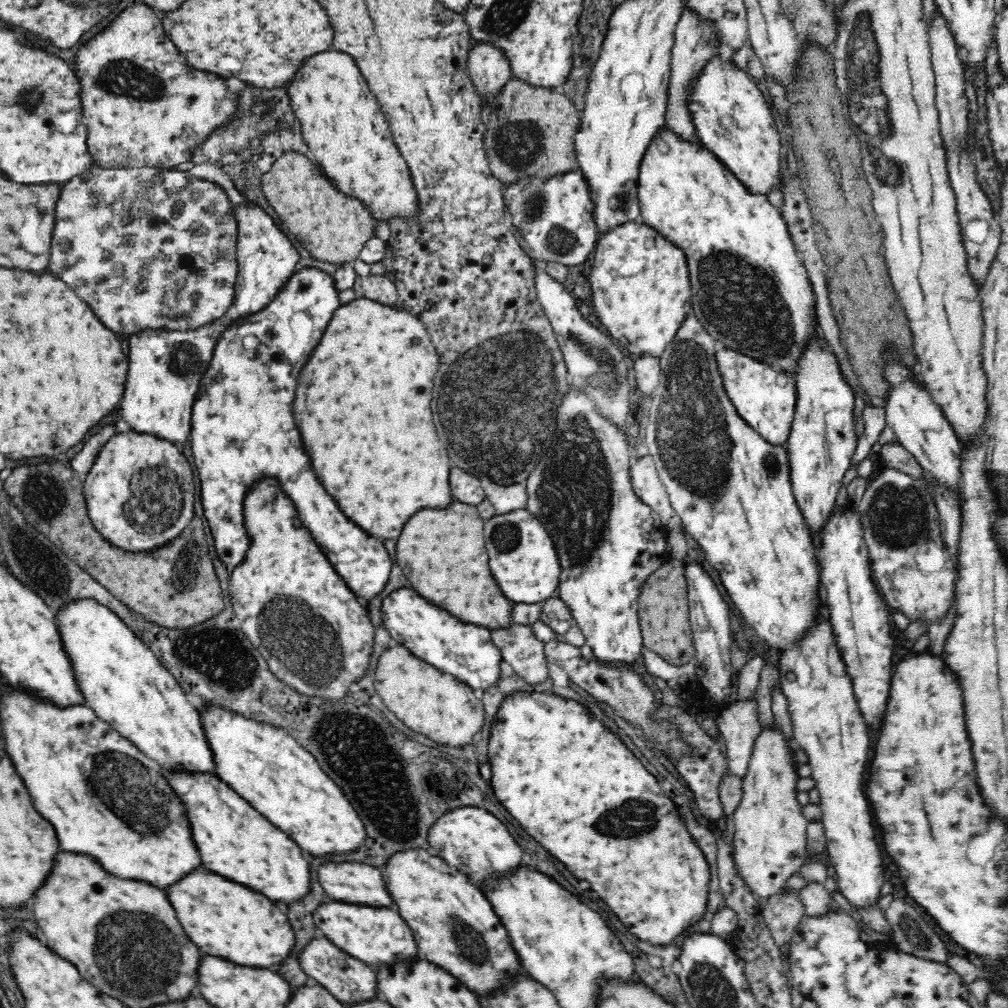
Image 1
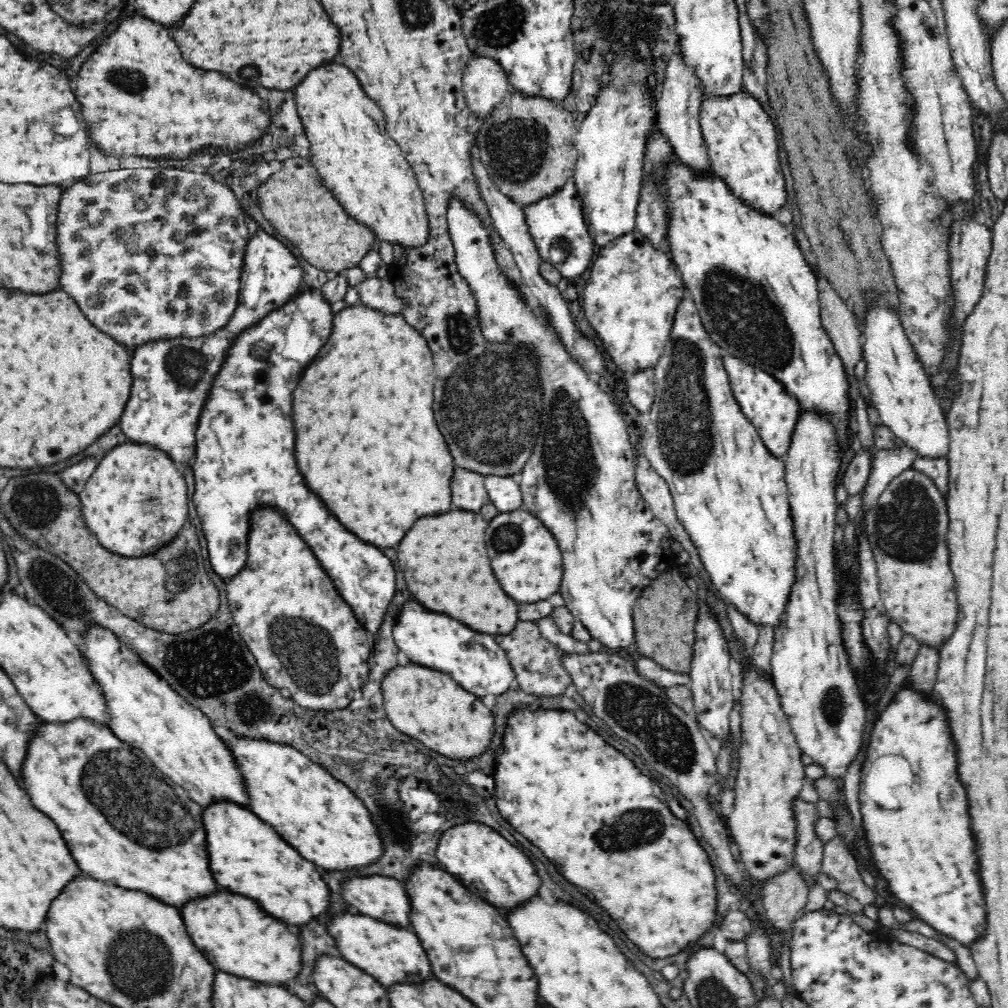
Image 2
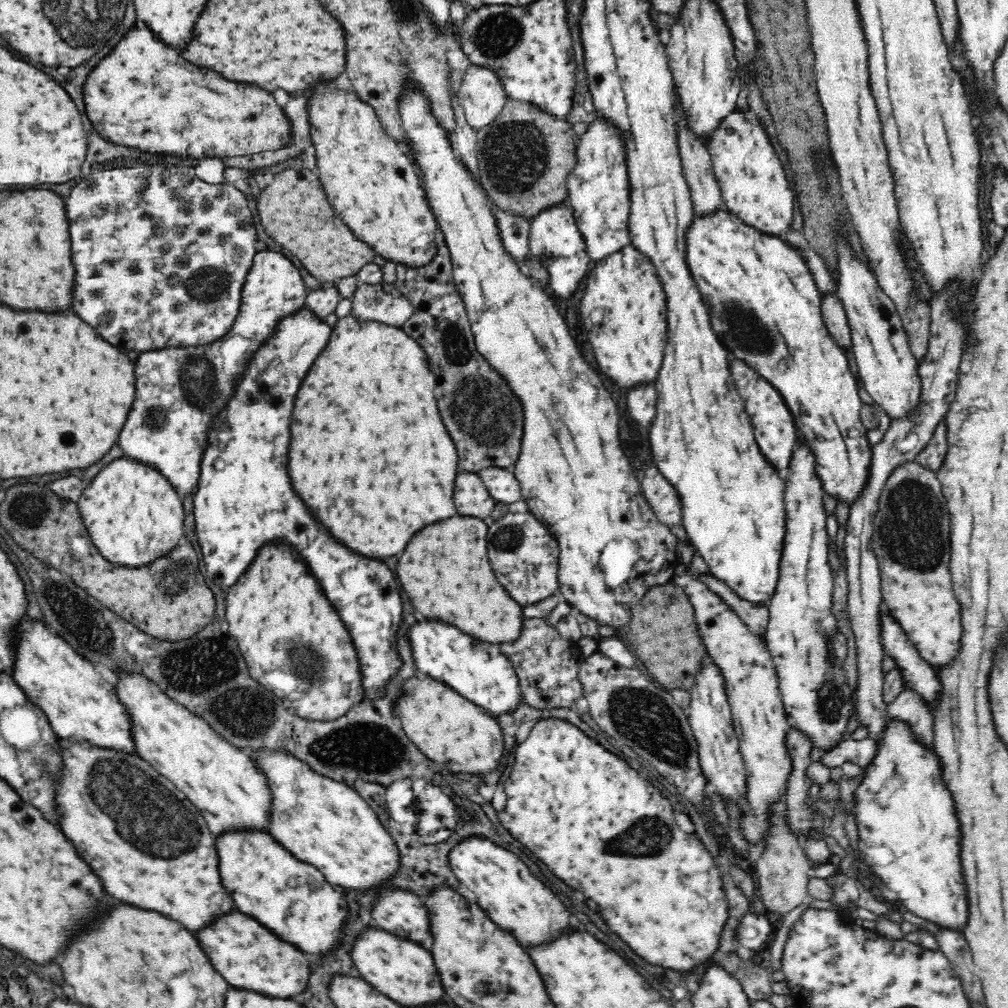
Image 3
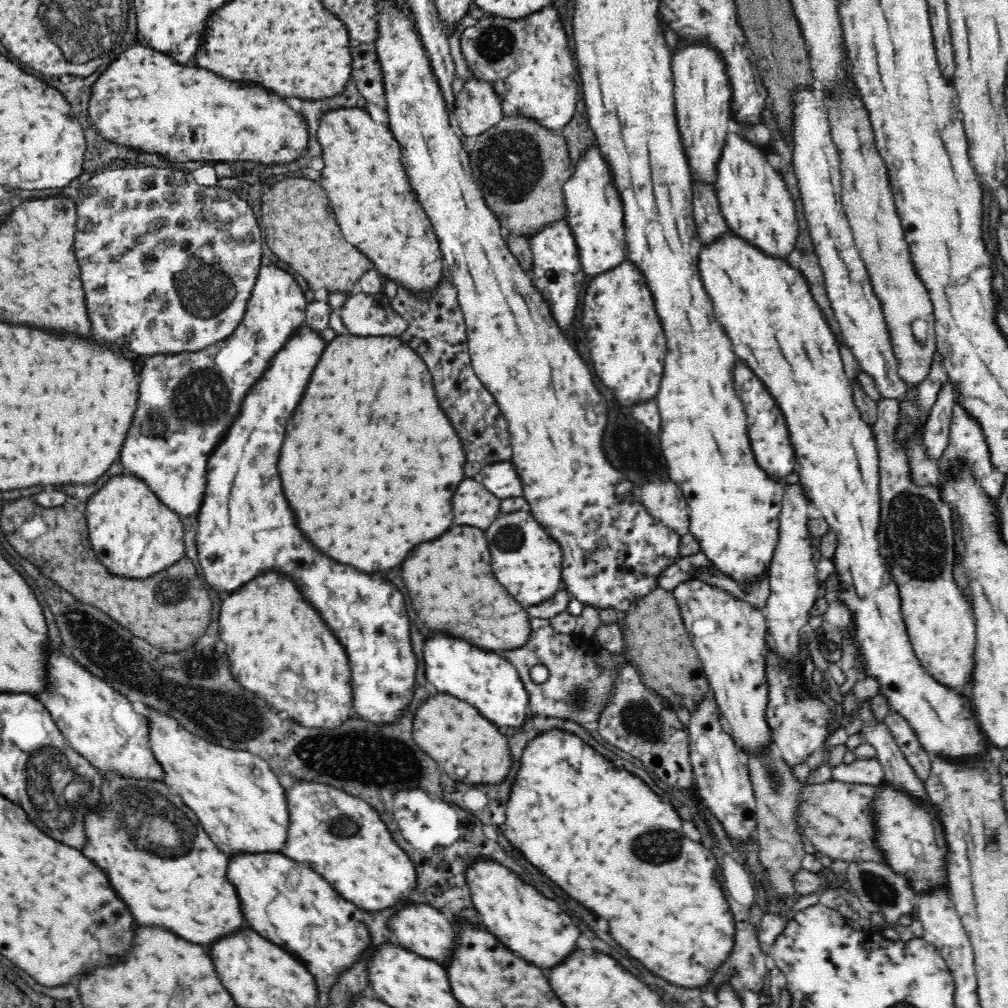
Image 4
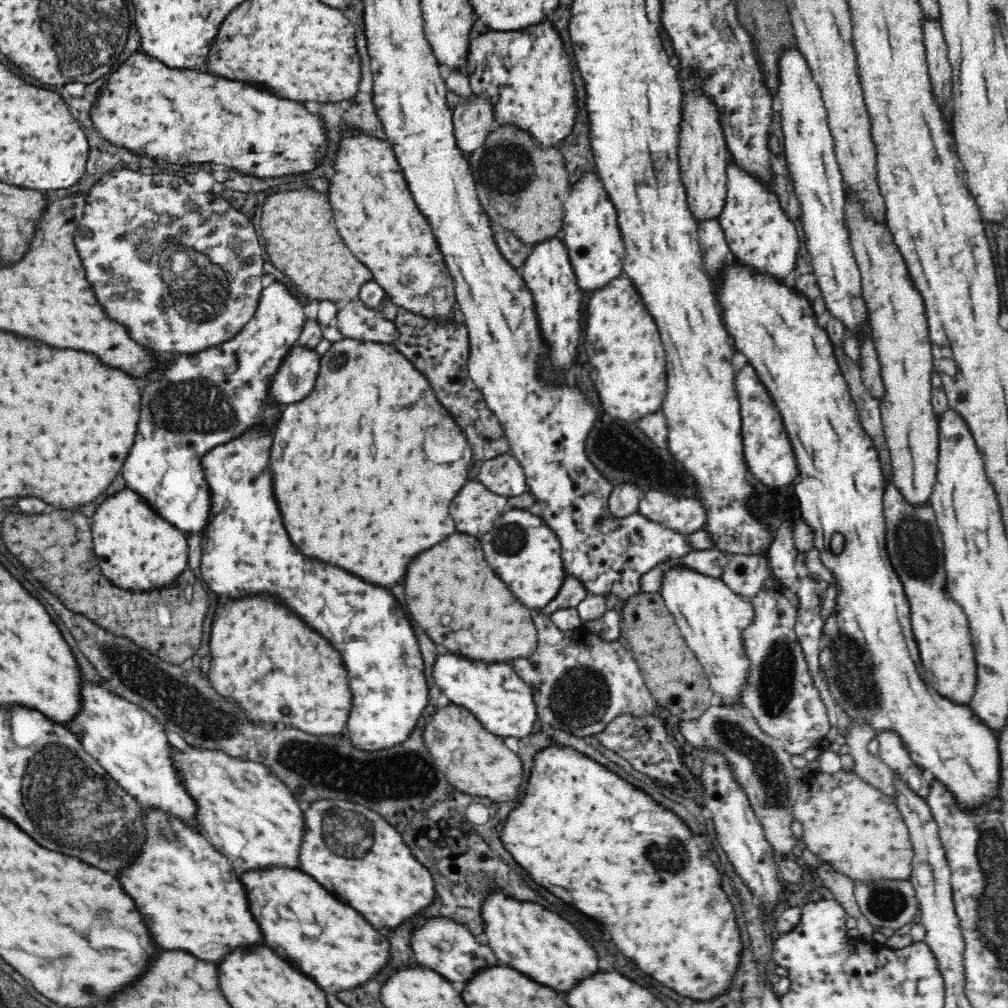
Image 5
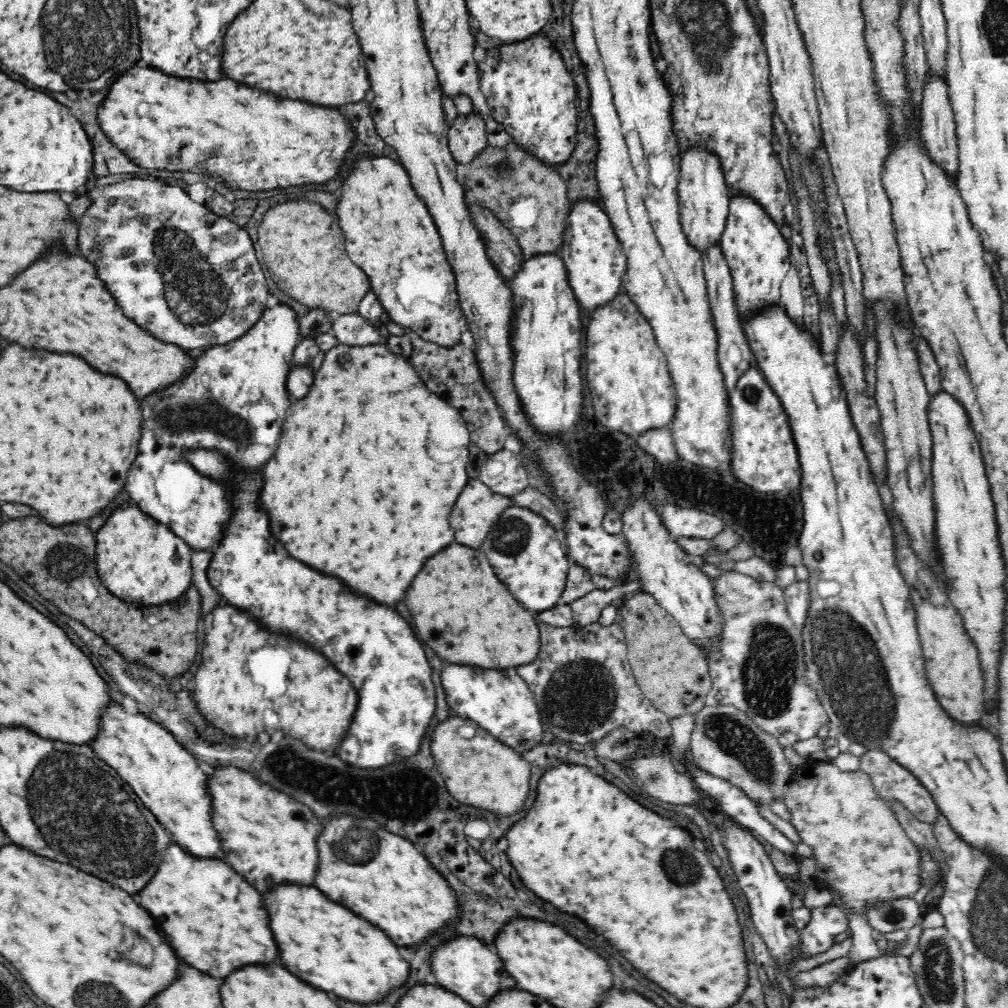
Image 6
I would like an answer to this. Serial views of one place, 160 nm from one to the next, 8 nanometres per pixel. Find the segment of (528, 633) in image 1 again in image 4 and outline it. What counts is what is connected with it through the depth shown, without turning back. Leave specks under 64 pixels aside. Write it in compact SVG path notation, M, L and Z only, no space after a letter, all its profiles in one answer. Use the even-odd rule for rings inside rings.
M532 618L530 620L532 632L526 646L503 650L500 654L504 654L504 659L514 665L520 675L528 692L530 714L568 718L580 725L594 726L601 707L612 690L612 672L599 671L596 666L596 650L588 638L559 634L548 620ZM536 665L546 666L549 672L547 680L543 683L535 683L530 677L530 669Z

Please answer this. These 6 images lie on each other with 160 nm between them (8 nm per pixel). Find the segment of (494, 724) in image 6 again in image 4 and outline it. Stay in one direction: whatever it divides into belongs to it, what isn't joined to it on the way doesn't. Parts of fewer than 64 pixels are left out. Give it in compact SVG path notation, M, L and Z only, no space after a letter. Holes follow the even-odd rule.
M432 632L424 642L422 655L426 680L432 682L439 692L452 694L452 697L475 706L496 726L520 726L530 714L528 692L516 667L498 656L498 652L482 650L446 632Z

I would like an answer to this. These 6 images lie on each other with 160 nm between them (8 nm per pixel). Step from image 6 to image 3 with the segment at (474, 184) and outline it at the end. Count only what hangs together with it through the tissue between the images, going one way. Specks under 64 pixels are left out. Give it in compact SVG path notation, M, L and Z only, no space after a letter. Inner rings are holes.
M508 98L497 117L477 131L477 158L480 168L480 185L490 202L501 210L522 214L532 219L545 207L551 207L568 199L567 179L577 162L577 134L567 118L556 117L540 109L536 104Z

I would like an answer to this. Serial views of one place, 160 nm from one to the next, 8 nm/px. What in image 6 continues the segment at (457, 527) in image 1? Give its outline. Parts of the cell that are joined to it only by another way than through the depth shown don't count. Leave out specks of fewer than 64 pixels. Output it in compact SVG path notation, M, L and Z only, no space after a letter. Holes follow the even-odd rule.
M452 542L424 562L404 600L420 638L448 662L510 668L537 658L540 636L532 614L496 578L480 550Z

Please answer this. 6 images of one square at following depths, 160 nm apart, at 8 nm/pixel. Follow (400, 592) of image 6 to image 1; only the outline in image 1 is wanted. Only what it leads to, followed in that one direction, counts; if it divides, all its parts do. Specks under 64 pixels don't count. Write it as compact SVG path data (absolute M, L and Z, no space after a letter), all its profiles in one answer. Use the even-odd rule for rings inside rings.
M362 296L341 304L335 312L336 314L332 316L320 344L312 352L304 370L300 372L298 386L296 386L296 406L294 406L296 422L298 422L298 428L302 432L304 446L312 454L316 474L320 474L320 480L324 482L324 486L328 486L328 492L338 500L344 514L348 514L352 520L356 520L356 524L362 526L372 536L398 538L400 530L404 528L406 518L416 514L416 510L420 510L424 506L444 508L444 506L452 504L452 496L450 496L450 488L448 488L450 458L446 456L446 448L440 442L436 428L432 426L432 410L430 410L430 398L432 398L430 390L432 390L432 380L434 380L436 370L438 370L438 354L436 354L436 348L428 336L427 328L424 328L424 322L407 310L380 304Z

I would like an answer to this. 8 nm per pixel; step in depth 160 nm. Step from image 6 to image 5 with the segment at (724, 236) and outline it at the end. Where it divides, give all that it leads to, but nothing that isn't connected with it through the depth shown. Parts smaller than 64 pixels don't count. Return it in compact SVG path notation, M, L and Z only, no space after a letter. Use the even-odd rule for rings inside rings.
M730 152L726 166L727 195L719 216L720 226L724 229L734 258L783 280L795 268L800 246L796 224L786 216L787 212L784 212L778 194L771 190L771 186L740 166L733 154Z

